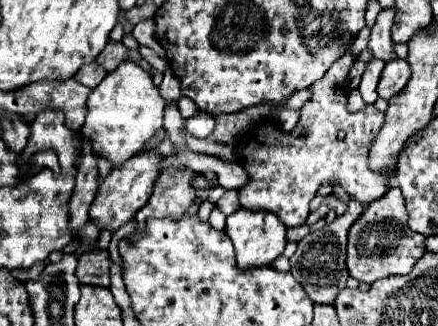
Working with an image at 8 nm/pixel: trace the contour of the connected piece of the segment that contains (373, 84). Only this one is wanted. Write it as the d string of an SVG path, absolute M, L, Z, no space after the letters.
M369 60L367 62L367 68L365 68L361 84L359 84L359 90L361 90L363 100L367 104L373 104L377 100L377 84L379 84L379 76L381 76L383 66L385 66L383 60Z

